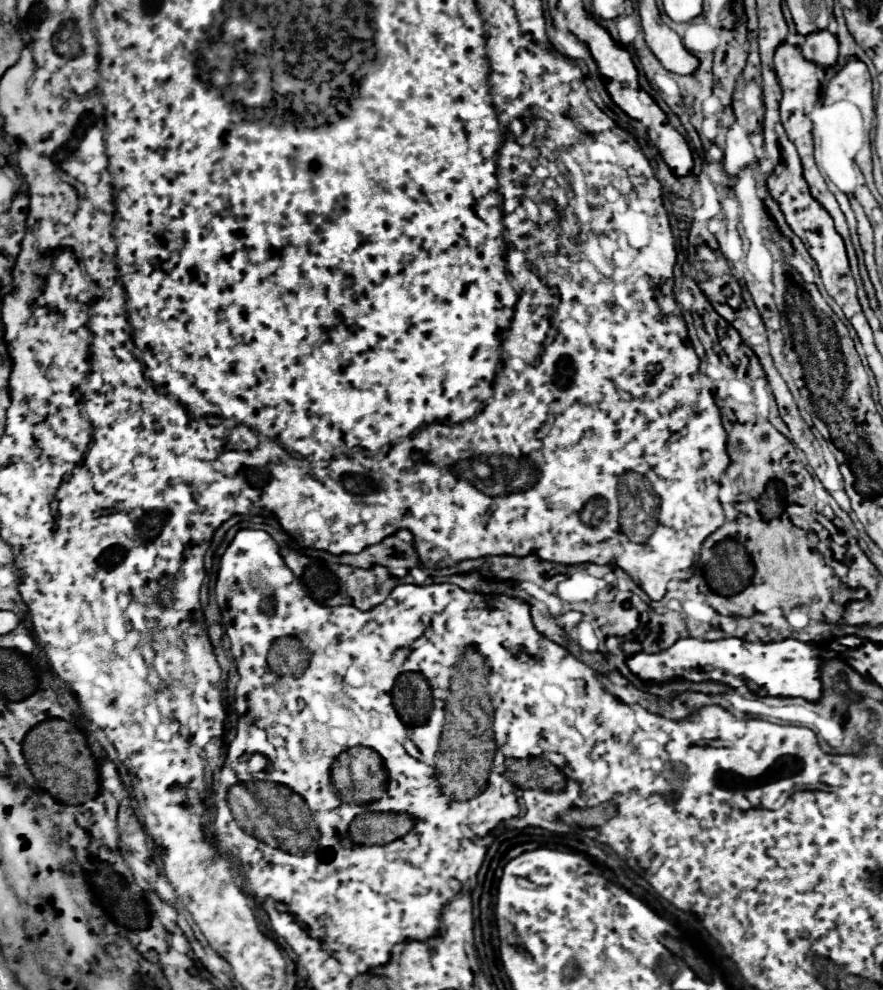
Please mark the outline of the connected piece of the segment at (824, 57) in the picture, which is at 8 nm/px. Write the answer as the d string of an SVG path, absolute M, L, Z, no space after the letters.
M828 31L822 33L810 33L800 45L802 57L810 63L816 63L824 69L836 65L838 61L838 41Z

